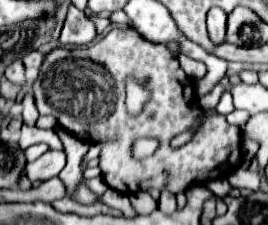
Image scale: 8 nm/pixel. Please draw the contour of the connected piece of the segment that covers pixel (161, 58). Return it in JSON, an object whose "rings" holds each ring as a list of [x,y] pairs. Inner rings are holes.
{"rings":[[[113,29],[101,41],[93,43],[91,47],[53,49],[41,67],[39,79],[33,83],[33,97],[35,97],[35,105],[37,105],[41,115],[53,115],[63,129],[75,133],[81,141],[101,145],[99,169],[101,169],[105,183],[111,189],[125,193],[125,195],[131,195],[137,191],[147,191],[147,189],[171,191],[177,195],[177,193],[183,193],[193,183],[209,181],[211,171],[223,167],[227,161],[229,161],[229,173],[233,173],[243,159],[241,133],[239,133],[241,129],[235,125],[229,125],[223,115],[211,117],[209,111],[195,107],[197,95],[195,95],[193,83],[189,83],[189,81],[191,79],[179,67],[177,57],[165,45],[155,45],[155,43],[143,39],[141,35],[137,35],[133,29]],[[127,77],[135,77],[137,81],[145,81],[143,85],[147,85],[147,89],[151,93],[147,105],[137,115],[129,115],[127,107],[125,107],[125,81],[127,81]],[[189,129],[195,129],[193,137],[181,149],[169,149],[169,141],[175,135],[185,133]],[[137,137],[159,137],[161,149],[157,153],[153,153],[149,159],[137,161],[131,157],[131,143]]]}

